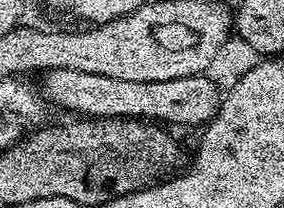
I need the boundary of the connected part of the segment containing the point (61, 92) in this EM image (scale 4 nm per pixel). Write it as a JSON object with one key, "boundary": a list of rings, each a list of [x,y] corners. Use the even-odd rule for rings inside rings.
{"boundary":[[[50,70],[44,75],[43,94],[59,106],[74,110],[74,115],[94,118],[136,118],[152,120],[157,124],[173,126],[209,125],[221,107],[222,91],[217,91],[208,73],[179,76],[175,80],[151,80],[132,82],[115,80],[115,76],[95,76],[95,72],[75,72],[74,70]]]}

